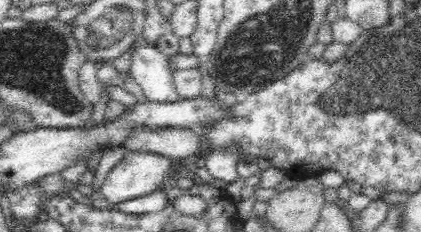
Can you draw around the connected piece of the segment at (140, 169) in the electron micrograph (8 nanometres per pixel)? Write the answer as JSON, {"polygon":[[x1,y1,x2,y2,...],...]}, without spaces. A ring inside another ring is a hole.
{"polygon":[[129,150,106,175,100,192,109,204,149,195,162,187,173,161,151,151]]}

